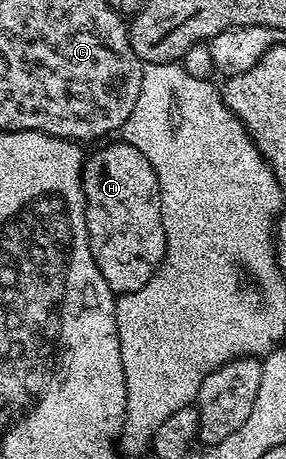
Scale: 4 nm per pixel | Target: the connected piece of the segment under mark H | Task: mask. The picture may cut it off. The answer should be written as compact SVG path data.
M117 140L117 145L108 145L96 154L89 156L84 162L84 206L86 207L86 227L90 251L94 255L94 263L98 271L102 271L102 279L111 287L113 294L133 293L142 287L156 274L164 259L166 251L166 235L162 227L162 211L160 210L160 188L154 175L154 167L138 147L127 141Z

